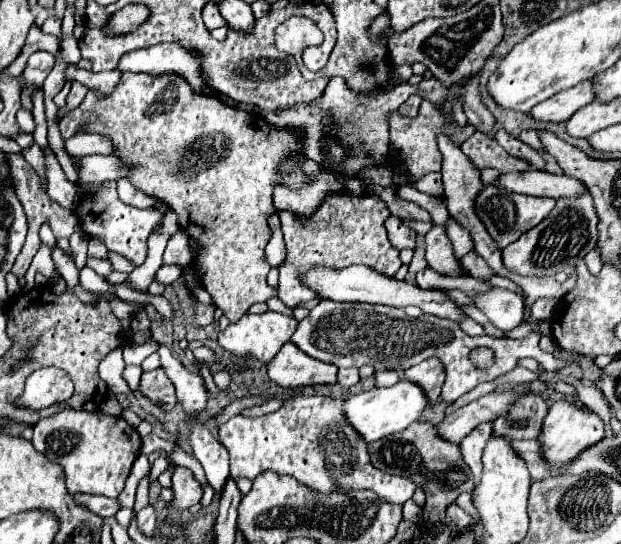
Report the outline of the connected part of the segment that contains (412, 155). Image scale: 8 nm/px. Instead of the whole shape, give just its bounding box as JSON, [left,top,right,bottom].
[389,100,477,178]

